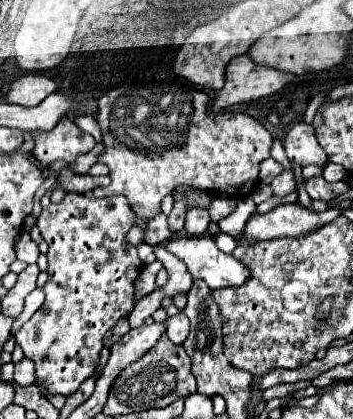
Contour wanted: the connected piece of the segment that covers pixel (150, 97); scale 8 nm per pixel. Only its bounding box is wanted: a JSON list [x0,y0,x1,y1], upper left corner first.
[92,83,272,219]

